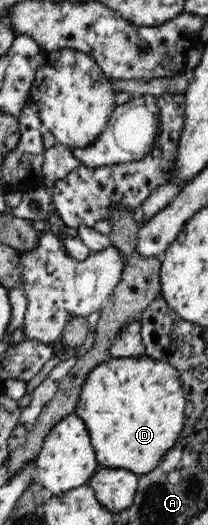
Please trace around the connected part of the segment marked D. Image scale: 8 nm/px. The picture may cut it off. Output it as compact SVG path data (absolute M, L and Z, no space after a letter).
M149 357L113 358L97 365L84 381L76 414L85 422L97 462L107 469L125 469L141 477L157 469L163 456L179 439L185 425L185 397L179 373L169 363L152 361Z

